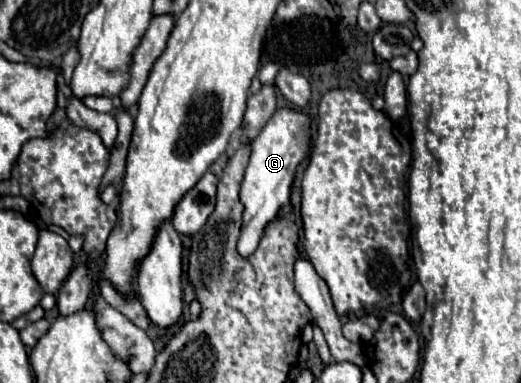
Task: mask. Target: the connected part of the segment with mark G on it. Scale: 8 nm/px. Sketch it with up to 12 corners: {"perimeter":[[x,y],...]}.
{"perimeter":[[280,108],[252,142],[240,256],[290,200],[310,116]]}

